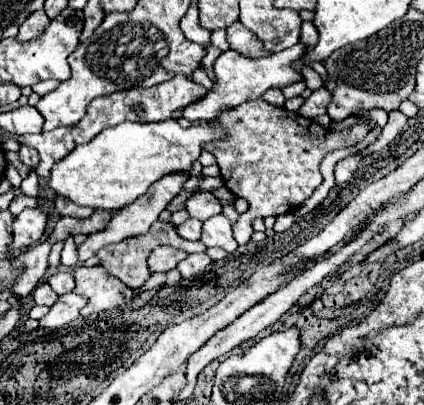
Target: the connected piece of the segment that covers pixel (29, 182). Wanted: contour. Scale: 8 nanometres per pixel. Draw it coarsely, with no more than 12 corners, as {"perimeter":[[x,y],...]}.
{"perimeter":[[31,172],[21,190],[25,196],[39,196],[39,176]]}

